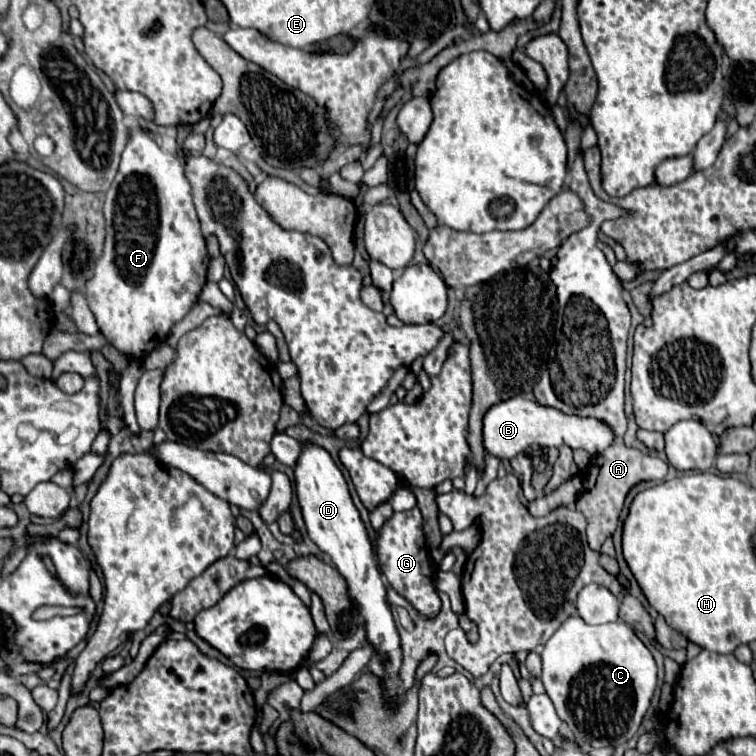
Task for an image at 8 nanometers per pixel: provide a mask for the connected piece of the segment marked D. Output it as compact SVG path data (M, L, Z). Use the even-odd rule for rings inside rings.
M302 443L302 453L294 465L294 483L296 483L296 497L306 521L306 529L310 539L320 547L324 555L328 555L342 577L348 581L348 591L352 601L362 609L362 617L366 621L366 633L368 639L380 649L382 655L386 655L386 669L388 677L384 679L384 689L388 701L396 699L396 693L400 689L400 681L396 679L396 673L402 663L400 653L400 637L392 619L390 605L386 601L386 589L384 579L374 563L372 545L366 533L366 527L352 503L348 485L344 481L342 471L336 467L330 453L316 445L316 443Z

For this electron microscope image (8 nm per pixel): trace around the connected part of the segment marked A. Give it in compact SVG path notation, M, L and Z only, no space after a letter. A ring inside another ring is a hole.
M616 441L614 445L610 445L602 455L596 457L596 461L592 459L592 465L598 469L596 479L588 481L588 485L584 485L582 495L576 501L578 511L582 511L588 519L588 545L594 551L600 551L600 545L604 543L606 537L612 535L612 531L618 525L620 519L620 511L624 507L624 499L628 495L628 491L644 479L664 479L666 477L666 463L658 457L650 457L650 455L642 455L638 449L626 447L622 441Z

